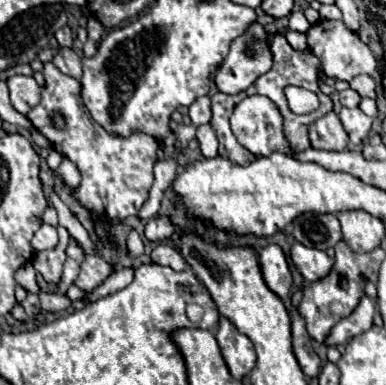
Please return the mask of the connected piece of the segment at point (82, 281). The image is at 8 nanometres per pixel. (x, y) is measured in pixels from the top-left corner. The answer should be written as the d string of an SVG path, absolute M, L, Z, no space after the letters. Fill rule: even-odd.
M86 255L84 263L80 267L80 275L76 279L76 285L82 291L88 293L88 291L96 289L98 285L102 285L112 271L114 271L112 265L108 261L104 261L102 257L98 257L98 255Z

